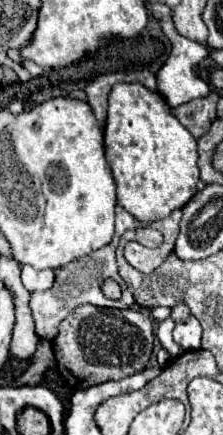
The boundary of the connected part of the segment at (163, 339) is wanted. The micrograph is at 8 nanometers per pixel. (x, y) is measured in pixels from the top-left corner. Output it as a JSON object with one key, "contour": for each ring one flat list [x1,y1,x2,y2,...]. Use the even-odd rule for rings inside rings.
{"contour":[[167,318,167,320,161,320,159,324,157,324,157,338,159,338,159,342,161,342,161,346,163,348,167,348,169,350,169,354,171,354,171,358,175,358,175,356,179,356,183,350,173,342,173,338,171,338,171,332,173,332,173,318]]}

